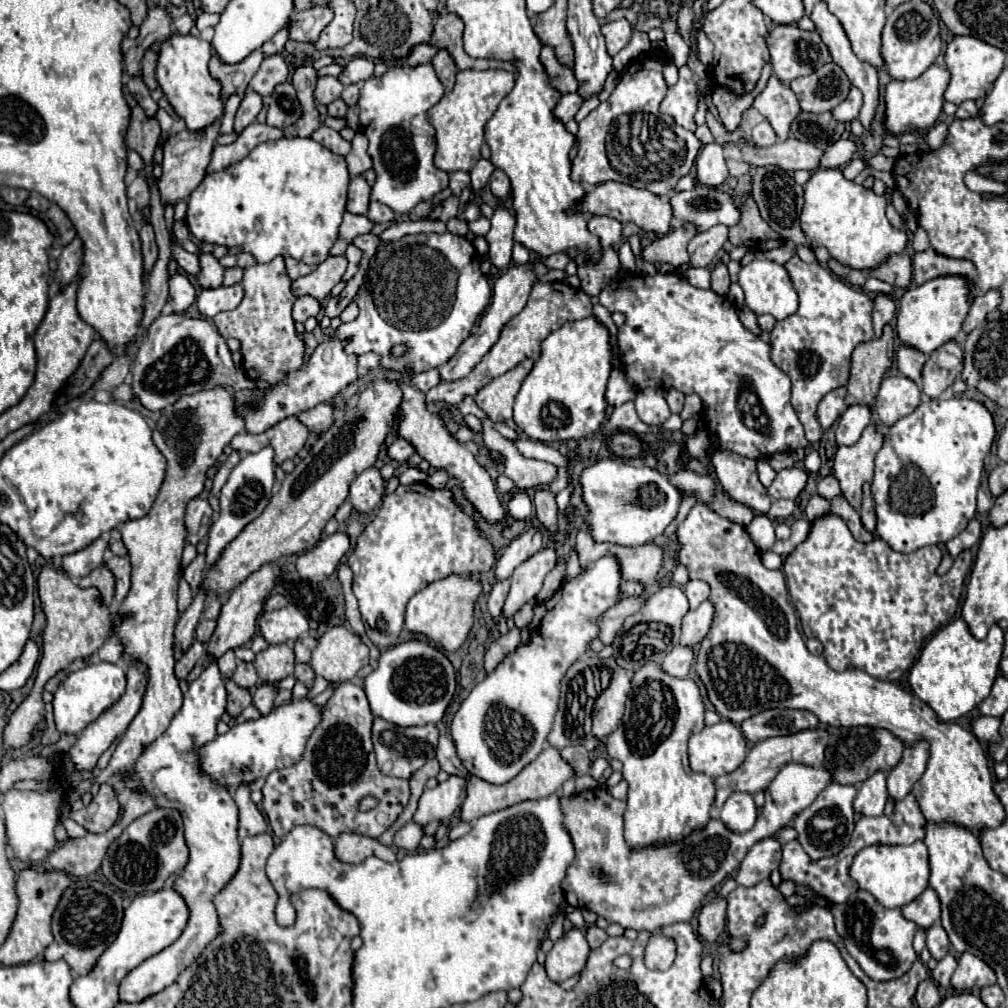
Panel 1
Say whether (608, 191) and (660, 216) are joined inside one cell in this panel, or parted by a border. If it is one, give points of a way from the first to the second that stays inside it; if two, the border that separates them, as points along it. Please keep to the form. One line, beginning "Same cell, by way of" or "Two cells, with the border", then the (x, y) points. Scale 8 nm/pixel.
Same cell, by way of (652, 209)

